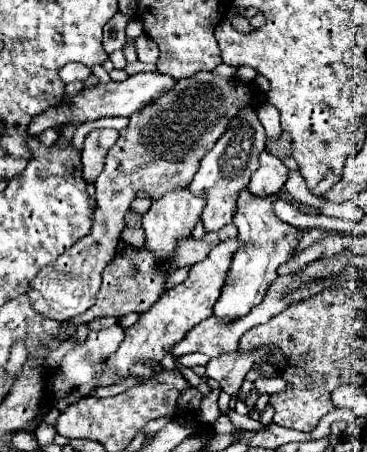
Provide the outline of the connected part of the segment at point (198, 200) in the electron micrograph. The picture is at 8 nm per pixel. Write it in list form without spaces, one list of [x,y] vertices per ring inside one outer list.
[[[175,188],[165,196],[153,200],[151,208],[143,214],[143,230],[145,230],[145,244],[159,256],[159,260],[167,260],[175,248],[175,240],[187,238],[193,226],[199,222],[199,216],[205,206],[205,194],[195,196],[189,188]]]

